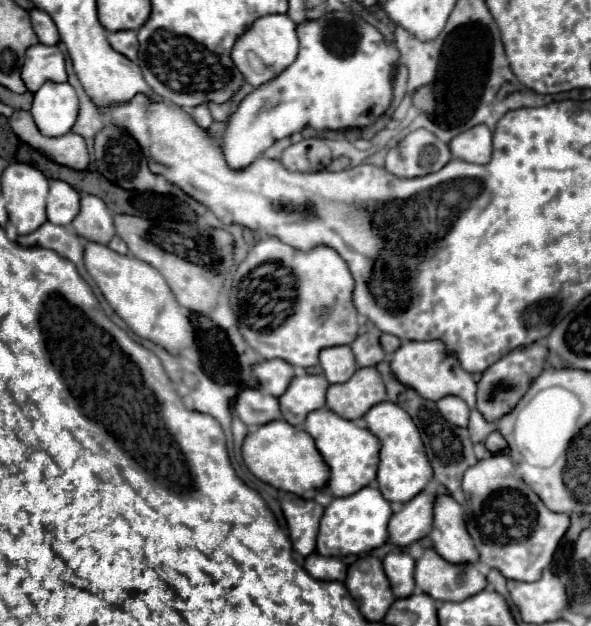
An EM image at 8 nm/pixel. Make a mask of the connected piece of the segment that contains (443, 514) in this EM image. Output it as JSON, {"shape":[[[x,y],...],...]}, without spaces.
{"shape":[[[438,494],[434,498],[434,524],[430,540],[434,550],[444,556],[444,560],[452,560],[452,564],[478,560],[472,538],[464,528],[464,510],[452,496]]]}

